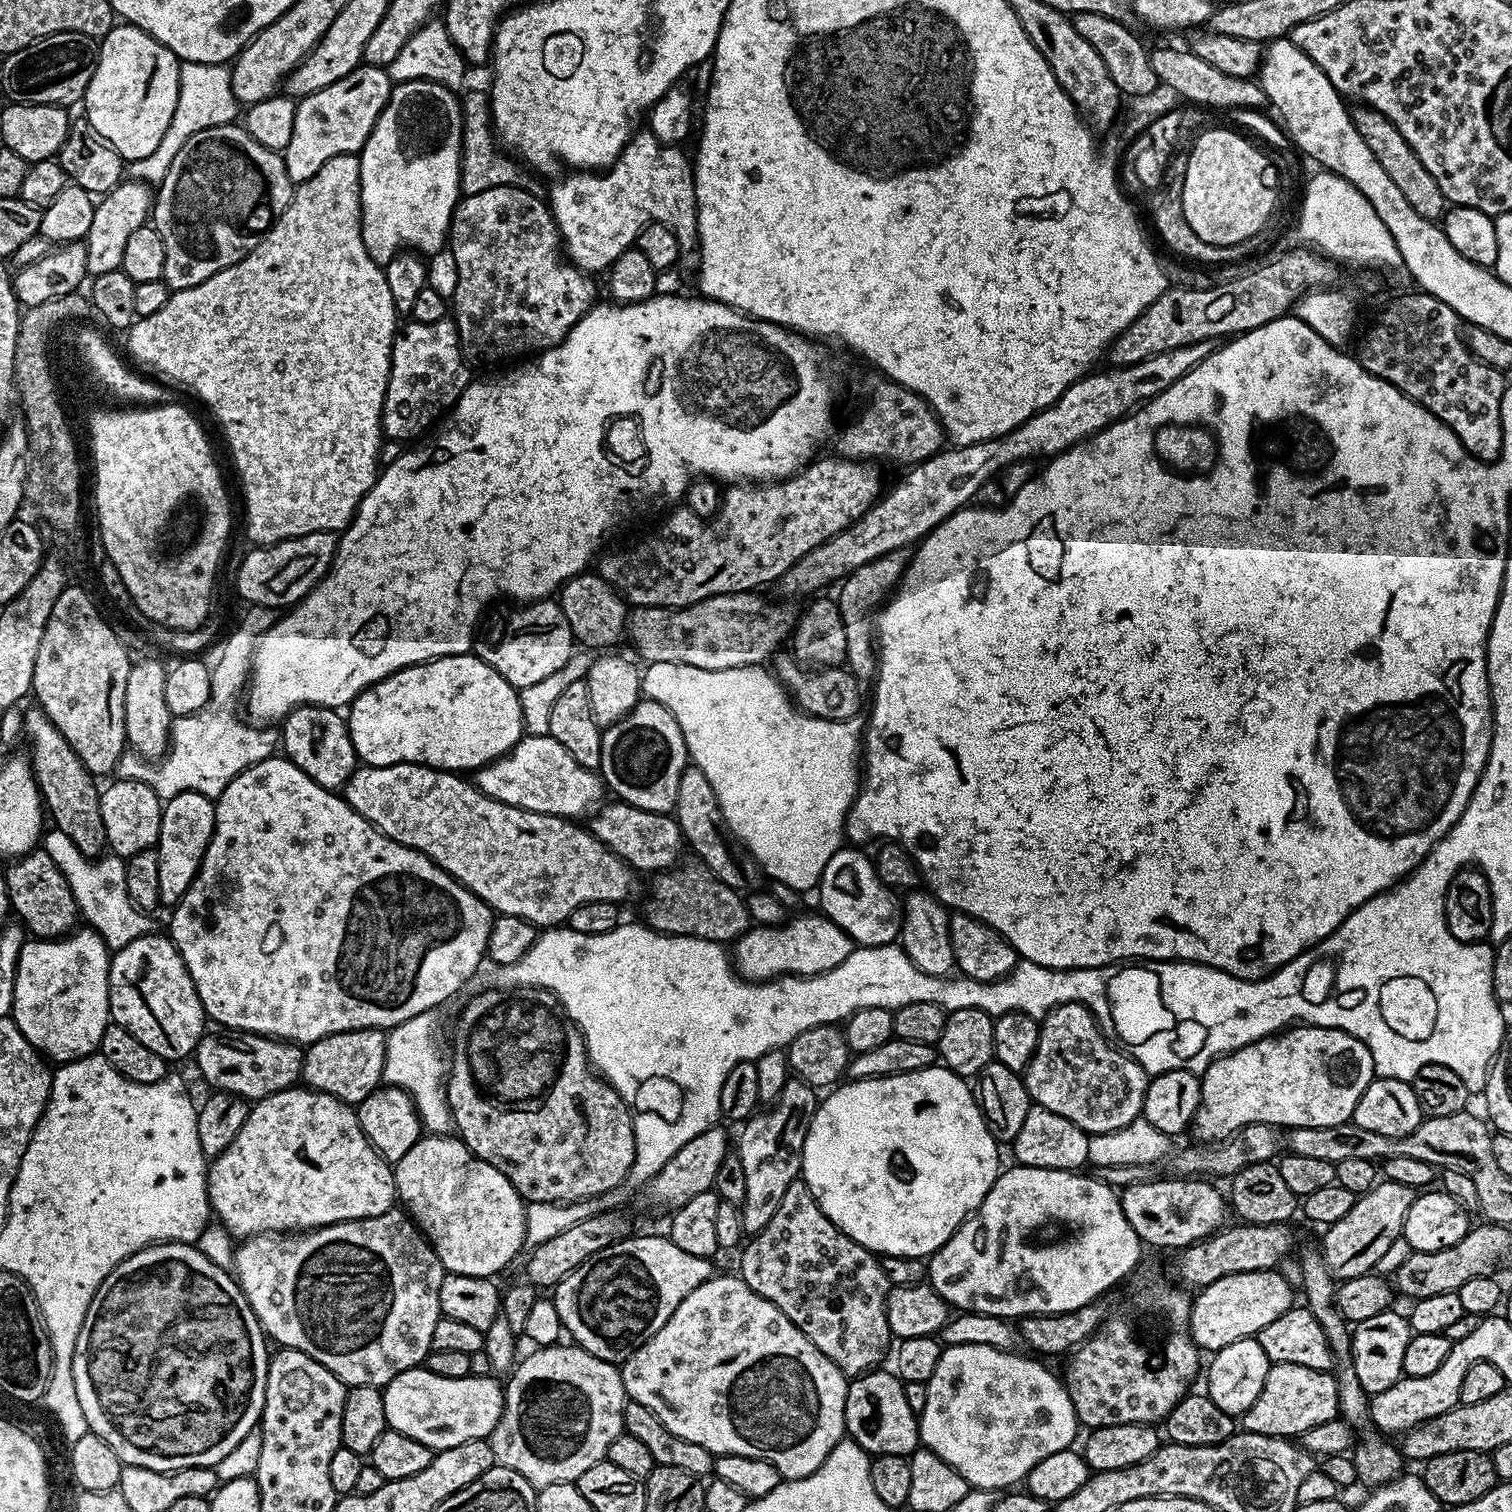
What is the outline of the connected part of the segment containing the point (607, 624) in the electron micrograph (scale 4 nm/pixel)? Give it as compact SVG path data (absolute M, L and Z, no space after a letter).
M585 570L579 576L570 578L558 589L558 603L566 622L570 622L572 639L577 645L585 644L588 648L608 650L611 644L625 639L630 608L623 596L608 584L595 571Z

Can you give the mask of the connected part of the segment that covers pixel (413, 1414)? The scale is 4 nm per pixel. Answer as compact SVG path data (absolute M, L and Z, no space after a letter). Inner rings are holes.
M427 1366L406 1370L384 1385L388 1428L406 1434L433 1450L462 1446L462 1442L488 1440L504 1413L504 1388L492 1376L442 1378Z

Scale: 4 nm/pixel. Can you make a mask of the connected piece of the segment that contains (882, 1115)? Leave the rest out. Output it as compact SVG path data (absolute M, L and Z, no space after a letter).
M933 1066L926 1070L914 1070L906 1074L894 1074L882 1078L848 1080L833 1087L825 1096L828 1097L825 1100L823 1097L819 1101L814 1118L810 1122L810 1130L806 1134L802 1179L810 1190L810 1194L814 1194L822 1214L826 1214L826 1218L830 1218L830 1222L834 1222L834 1226L838 1226L849 1238L873 1254L879 1254L881 1257L919 1256L927 1258L931 1256L976 1211L1002 1171L1002 1165L1000 1165L1001 1145L990 1134L969 1081L963 1076L954 1074L949 1068Z

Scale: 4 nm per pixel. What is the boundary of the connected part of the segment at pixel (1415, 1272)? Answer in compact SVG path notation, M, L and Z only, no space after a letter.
M1480 1222L1462 1238L1462 1242L1454 1242L1454 1246L1446 1246L1446 1250L1433 1252L1409 1251L1406 1262L1398 1266L1394 1273L1394 1288L1397 1293L1409 1296L1415 1302L1422 1298L1430 1298L1430 1294L1443 1292L1459 1292L1462 1282L1470 1282L1475 1276L1490 1276L1497 1270L1496 1263L1508 1252L1509 1229L1500 1224Z

